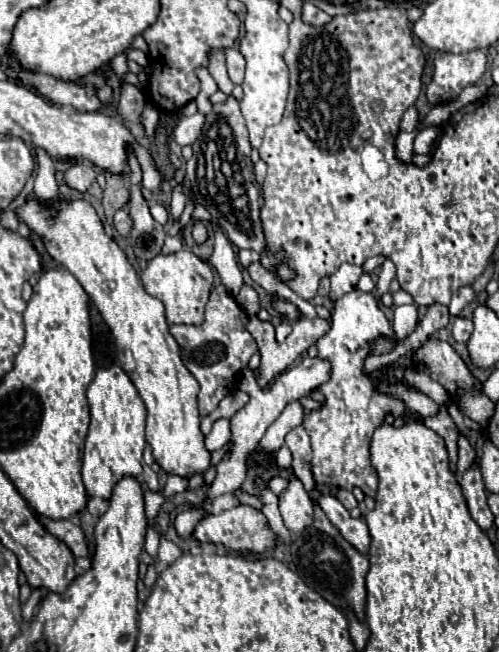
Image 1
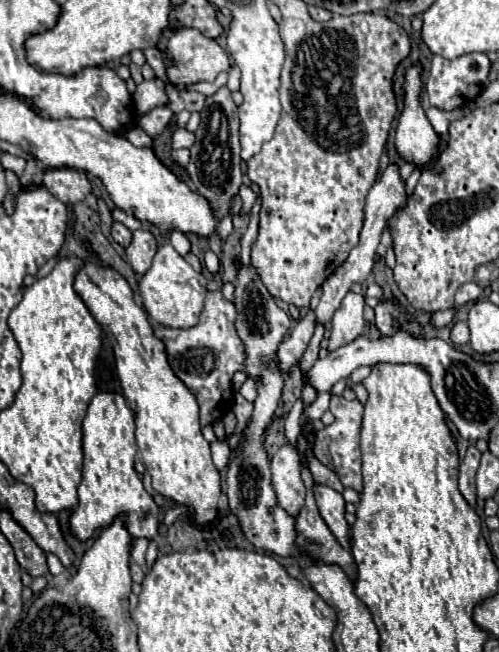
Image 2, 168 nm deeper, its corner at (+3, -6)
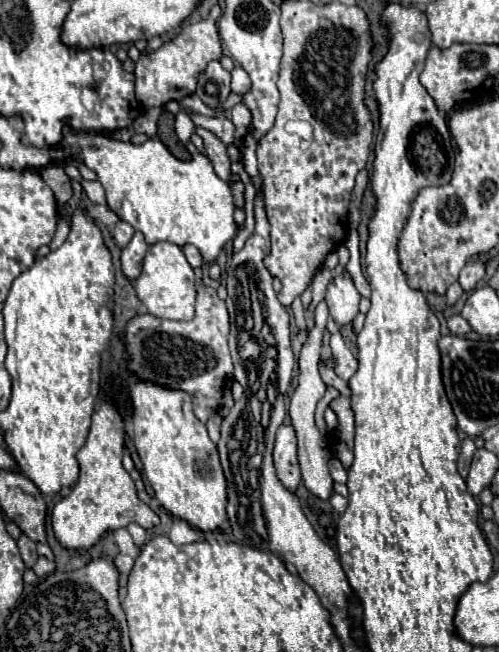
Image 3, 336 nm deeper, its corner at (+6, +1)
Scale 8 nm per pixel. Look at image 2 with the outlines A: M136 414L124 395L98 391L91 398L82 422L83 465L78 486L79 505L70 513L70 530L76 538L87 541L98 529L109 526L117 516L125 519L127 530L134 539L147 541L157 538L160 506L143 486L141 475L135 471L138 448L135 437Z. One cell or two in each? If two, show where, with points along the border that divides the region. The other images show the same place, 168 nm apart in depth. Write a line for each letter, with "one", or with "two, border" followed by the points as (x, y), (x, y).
A: one

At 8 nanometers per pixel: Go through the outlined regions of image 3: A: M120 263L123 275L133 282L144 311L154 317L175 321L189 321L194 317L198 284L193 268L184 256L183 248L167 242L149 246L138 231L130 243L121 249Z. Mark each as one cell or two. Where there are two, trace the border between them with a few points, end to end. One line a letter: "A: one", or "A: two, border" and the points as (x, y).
A: two, border (149, 246), (143, 256), (139, 274), (134, 282)

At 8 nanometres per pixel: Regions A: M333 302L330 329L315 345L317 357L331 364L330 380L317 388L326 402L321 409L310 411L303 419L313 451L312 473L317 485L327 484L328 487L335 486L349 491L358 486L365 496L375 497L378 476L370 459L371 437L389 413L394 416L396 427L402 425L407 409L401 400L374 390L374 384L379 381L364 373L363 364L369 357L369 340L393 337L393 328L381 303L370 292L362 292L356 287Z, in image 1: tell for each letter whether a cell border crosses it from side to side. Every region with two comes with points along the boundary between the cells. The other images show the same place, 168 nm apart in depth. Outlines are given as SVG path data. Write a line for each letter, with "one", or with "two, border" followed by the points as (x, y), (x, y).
A: one

